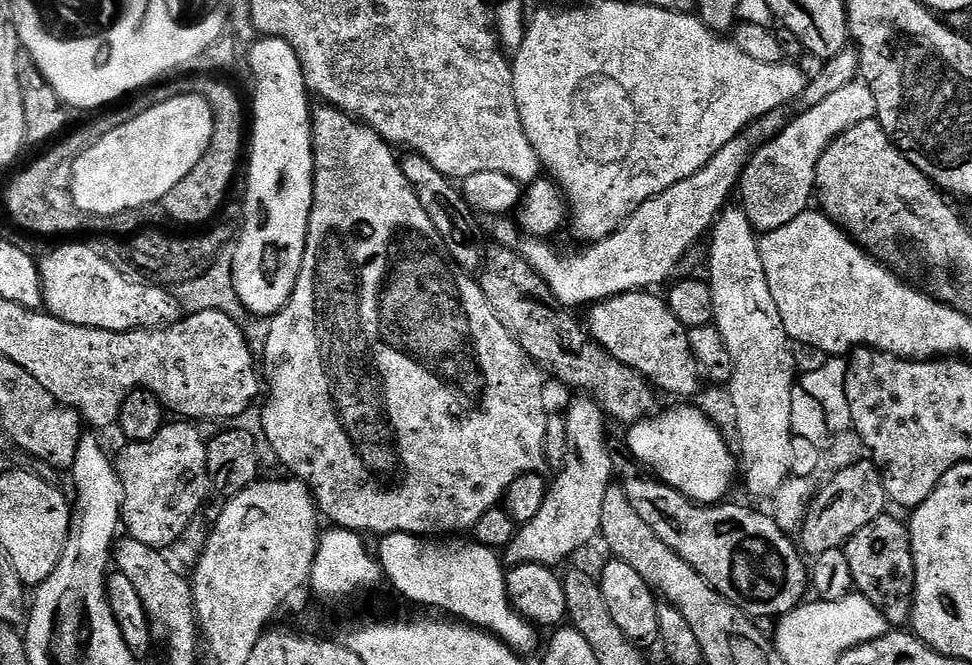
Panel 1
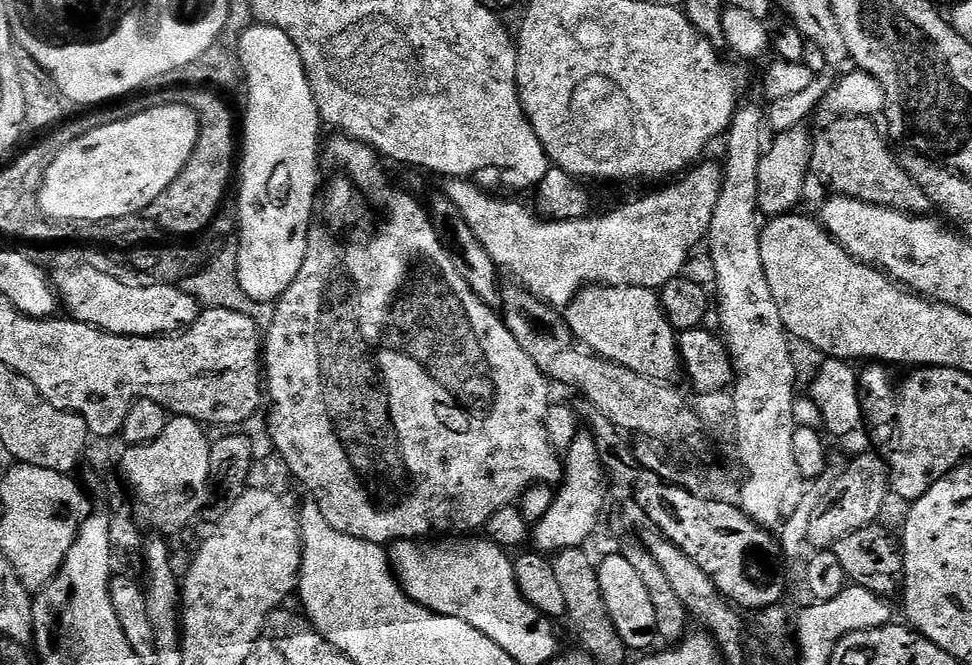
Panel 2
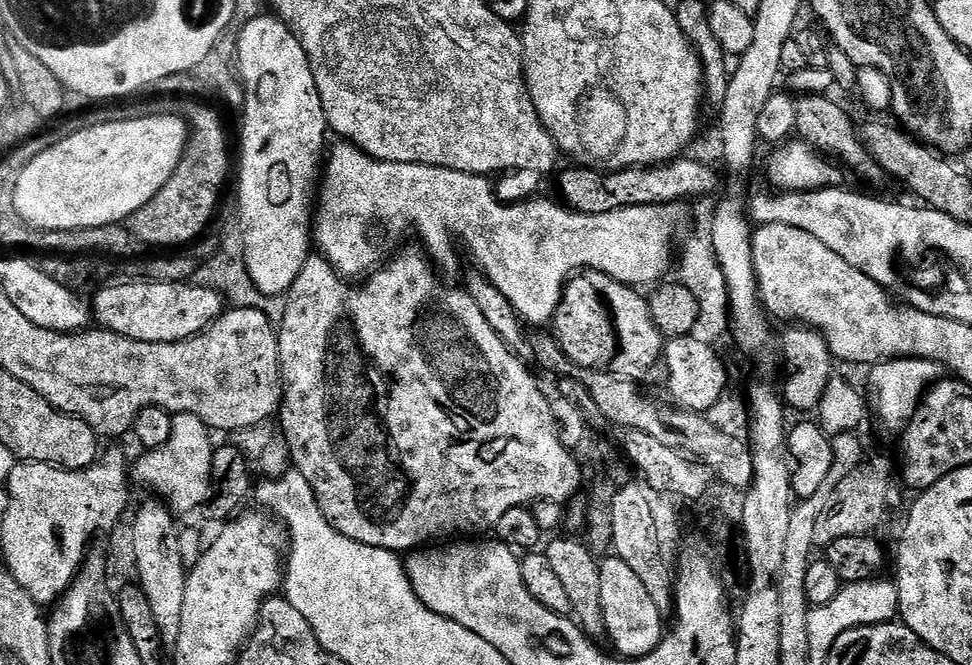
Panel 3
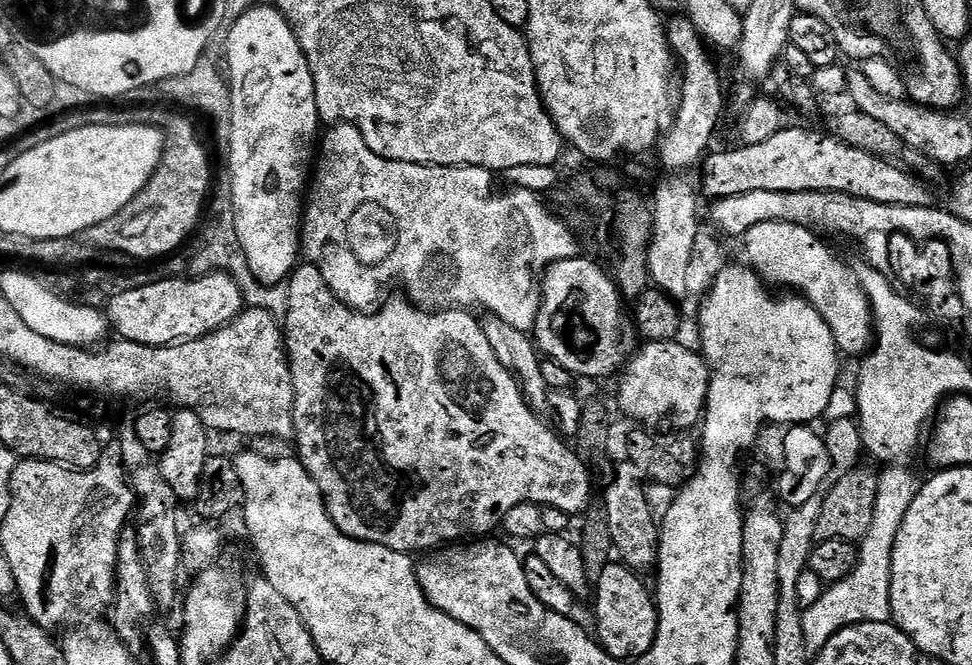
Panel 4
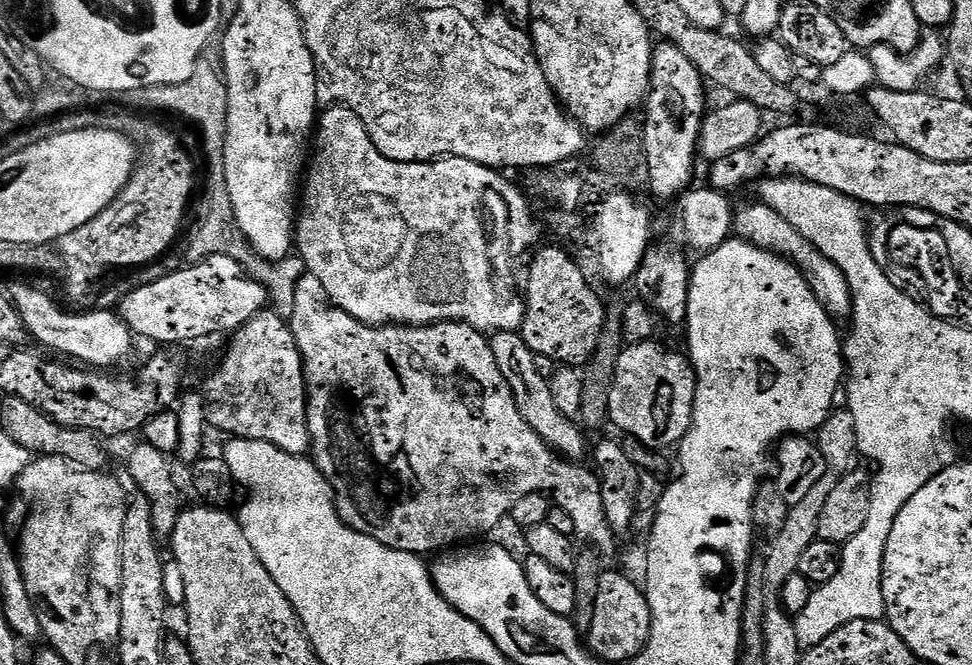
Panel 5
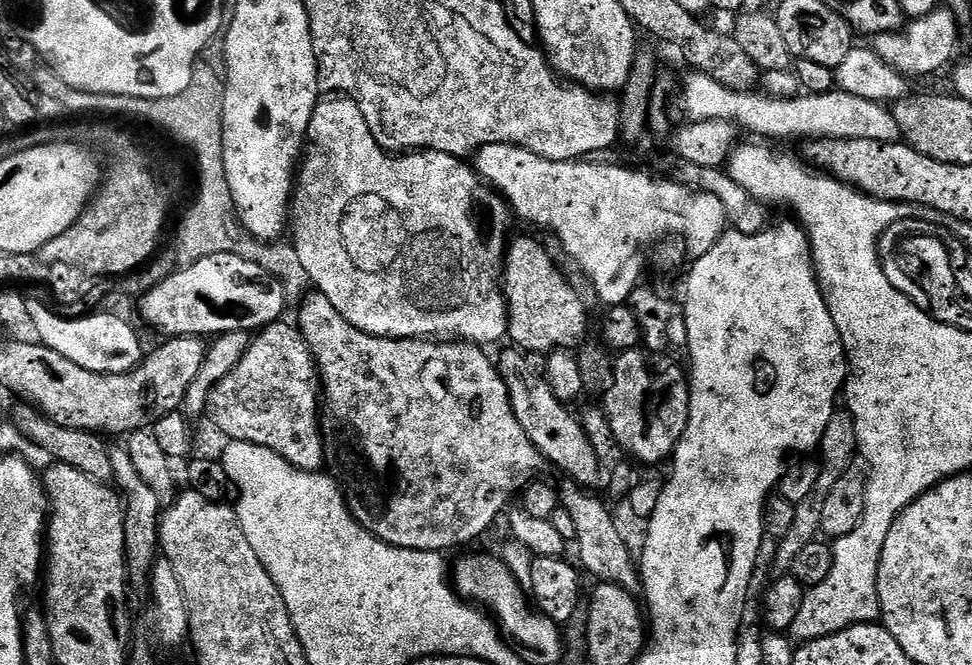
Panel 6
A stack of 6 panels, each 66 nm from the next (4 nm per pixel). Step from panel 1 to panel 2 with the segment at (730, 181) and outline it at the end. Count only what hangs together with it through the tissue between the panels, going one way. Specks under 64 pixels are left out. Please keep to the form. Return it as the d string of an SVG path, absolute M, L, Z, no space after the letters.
M700 162L695 165L691 170L685 171L683 175L679 177L675 182L677 184L669 183L667 186L669 188L664 188L661 190L661 192L652 192L649 194L649 196L644 196L641 198L641 200L632 200L629 202L629 204L624 204L621 206L621 208L616 208L613 210L612 213L609 214L609 216L599 216L599 214L593 214L588 217L587 220L546 220L541 218L531 207L528 208L524 204L511 204L508 200L495 200L495 195L489 194L487 191L485 191L483 188L480 188L479 185L477 185L475 182L473 182L471 179L468 178L452 178L447 181L448 188L446 188L446 194L449 198L454 202L454 206L458 206L458 210L462 210L462 218L466 218L466 222L470 226L470 230L474 230L474 238L478 238L478 242L482 242L482 246L486 250L486 254L490 254L490 258L495 262L497 269L503 270L505 273L506 271L509 272L510 275L513 276L515 283L517 285L523 286L528 289L529 292L533 292L533 294L536 295L536 297L548 305L551 305L557 310L564 310L567 309L568 305L571 304L572 300L576 295L581 292L583 288L587 288L589 286L603 286L605 288L651 288L653 290L659 290L664 287L664 284L666 282L670 282L674 279L674 277L681 275L685 271L685 267L690 259L690 257L697 251L695 250L696 247L703 245L705 243L708 231L710 230L710 218L714 218L714 206L718 206L718 194L722 194L722 186L724 185L724 173L722 171L721 165L719 163L717 164L704 164L705 162Z

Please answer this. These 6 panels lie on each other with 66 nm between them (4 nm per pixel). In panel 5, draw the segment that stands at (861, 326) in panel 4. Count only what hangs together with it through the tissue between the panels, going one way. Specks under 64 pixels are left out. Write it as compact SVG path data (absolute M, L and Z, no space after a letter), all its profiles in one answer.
M763 202L755 203L748 204L741 212L739 209L735 213L735 235L746 241L747 244L753 244L762 250L773 252L775 256L783 256L784 259L791 260L793 264L799 266L806 273L817 298L823 302L824 307L833 317L851 317L852 291L842 274L842 270L832 260L827 260L794 226L790 226L790 222L786 222L786 218L782 218L782 214L778 214Z

